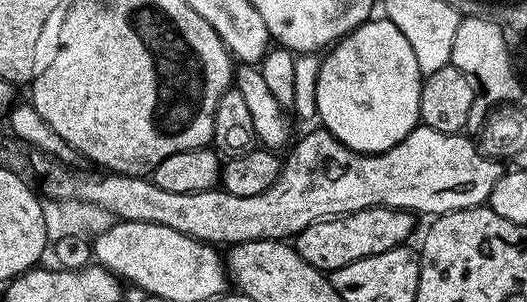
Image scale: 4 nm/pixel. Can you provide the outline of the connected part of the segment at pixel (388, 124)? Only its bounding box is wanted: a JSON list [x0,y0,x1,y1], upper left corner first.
[315,17,423,155]

